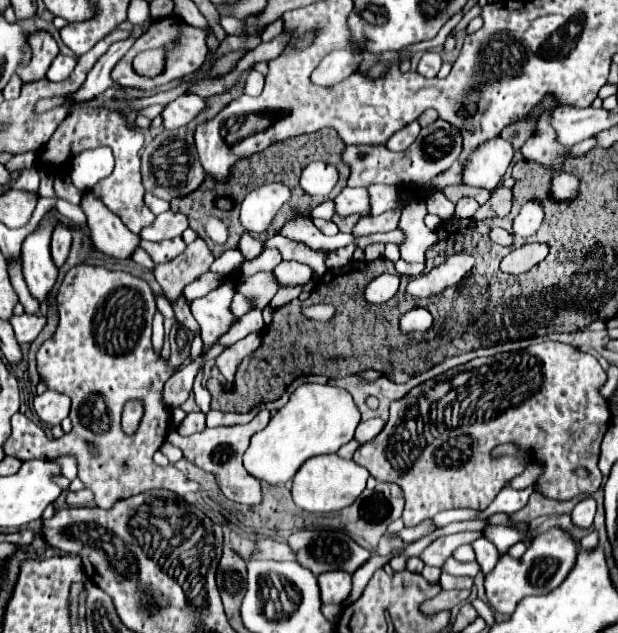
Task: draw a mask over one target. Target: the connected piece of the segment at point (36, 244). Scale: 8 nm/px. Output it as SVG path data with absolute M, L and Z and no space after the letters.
M33 233L23 243L23 275L31 295L43 303L57 281L57 267L49 257L51 233Z

